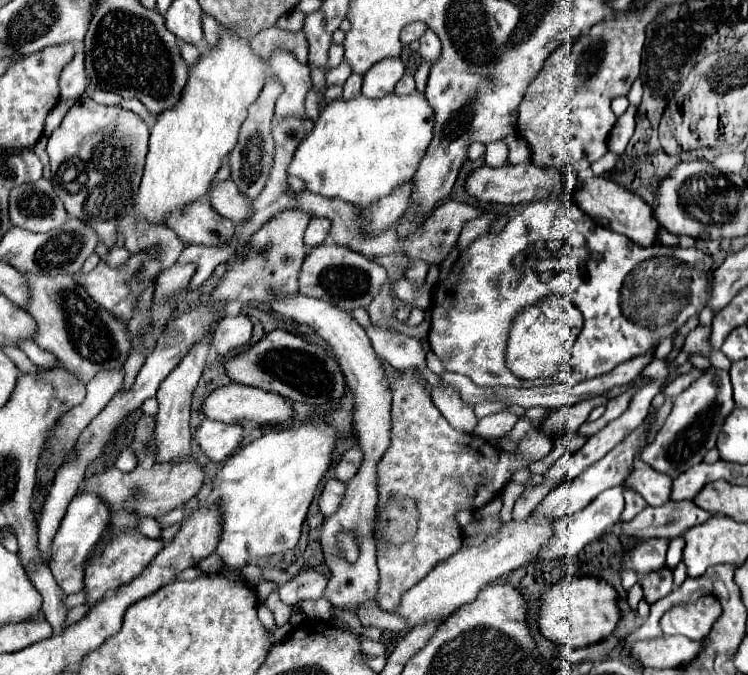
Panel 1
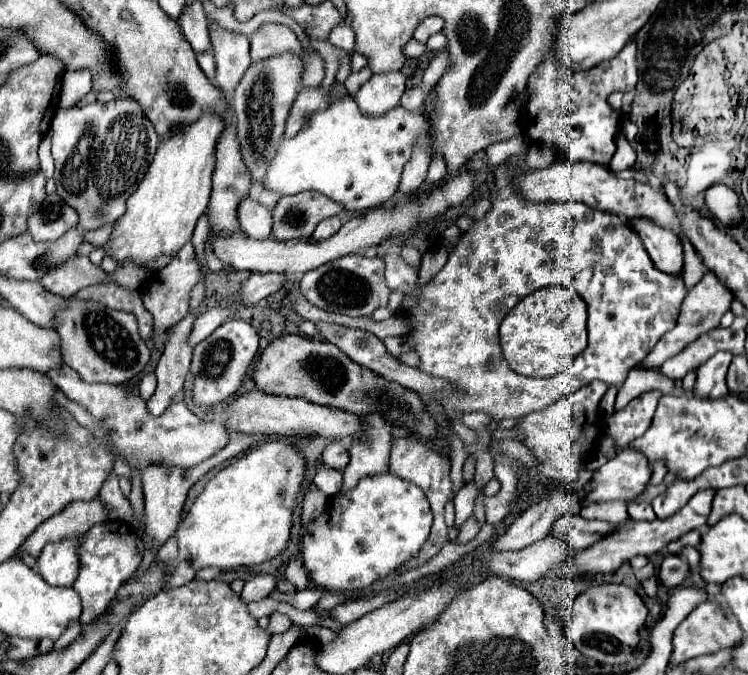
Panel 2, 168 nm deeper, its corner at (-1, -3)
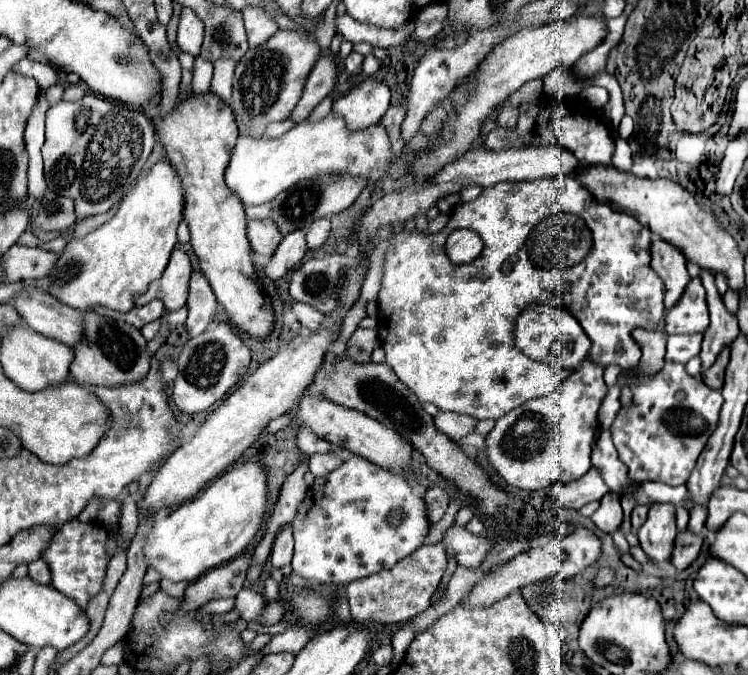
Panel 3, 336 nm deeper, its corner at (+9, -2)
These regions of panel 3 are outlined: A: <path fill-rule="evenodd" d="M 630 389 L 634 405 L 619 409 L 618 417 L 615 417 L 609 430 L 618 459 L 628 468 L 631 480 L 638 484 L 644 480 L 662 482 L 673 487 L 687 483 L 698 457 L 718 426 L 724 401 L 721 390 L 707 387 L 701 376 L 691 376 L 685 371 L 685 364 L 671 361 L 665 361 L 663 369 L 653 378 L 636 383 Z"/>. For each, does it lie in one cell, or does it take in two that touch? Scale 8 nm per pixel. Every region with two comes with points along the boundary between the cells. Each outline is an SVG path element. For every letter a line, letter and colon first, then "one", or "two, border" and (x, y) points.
A: one

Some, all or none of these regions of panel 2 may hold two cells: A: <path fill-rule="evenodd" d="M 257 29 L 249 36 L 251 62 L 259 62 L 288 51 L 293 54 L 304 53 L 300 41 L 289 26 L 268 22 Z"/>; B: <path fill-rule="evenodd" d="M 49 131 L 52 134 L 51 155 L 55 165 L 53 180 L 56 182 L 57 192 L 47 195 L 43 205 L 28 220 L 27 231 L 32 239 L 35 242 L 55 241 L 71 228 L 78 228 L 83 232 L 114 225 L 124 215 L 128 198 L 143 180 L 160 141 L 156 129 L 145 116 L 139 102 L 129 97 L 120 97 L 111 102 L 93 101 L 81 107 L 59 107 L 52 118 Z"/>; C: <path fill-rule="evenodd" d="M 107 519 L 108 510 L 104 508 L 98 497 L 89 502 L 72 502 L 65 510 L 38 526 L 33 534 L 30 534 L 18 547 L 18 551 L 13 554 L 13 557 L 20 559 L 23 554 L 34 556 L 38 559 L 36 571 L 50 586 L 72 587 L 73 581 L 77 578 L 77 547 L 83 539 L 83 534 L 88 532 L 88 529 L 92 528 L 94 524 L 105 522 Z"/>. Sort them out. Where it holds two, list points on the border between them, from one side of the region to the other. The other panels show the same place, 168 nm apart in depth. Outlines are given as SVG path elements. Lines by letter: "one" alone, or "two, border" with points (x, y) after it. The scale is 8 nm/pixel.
A: one
B: two, border (56, 193), (77, 213), (78, 227)
C: two, border (82, 535), (66, 537), (59, 541), (48, 543), (41, 550), (38, 558)

